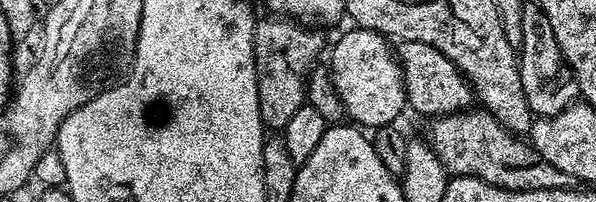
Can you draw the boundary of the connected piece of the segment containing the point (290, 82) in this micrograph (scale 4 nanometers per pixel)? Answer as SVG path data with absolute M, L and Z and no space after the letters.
M272 18L276 20L257 19L254 30L254 62L258 78L258 106L265 129L282 130L290 118L306 102L306 80L296 69L296 63L303 58L304 52L320 52L324 40L319 31L311 27L299 28L292 18Z

